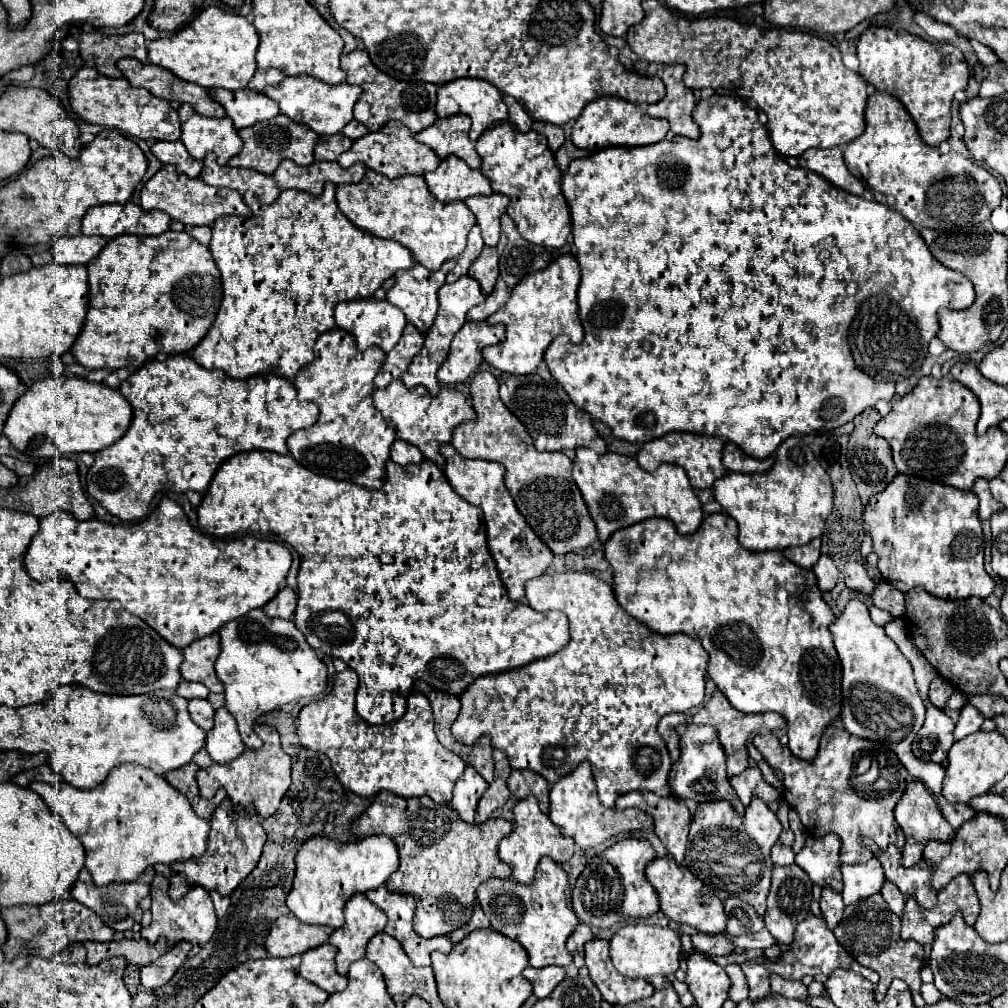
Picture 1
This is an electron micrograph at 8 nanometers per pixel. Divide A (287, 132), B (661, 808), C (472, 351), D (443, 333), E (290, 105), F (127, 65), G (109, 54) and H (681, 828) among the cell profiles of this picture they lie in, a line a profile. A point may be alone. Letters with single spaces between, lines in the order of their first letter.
A
B H
C
D
E
F
G

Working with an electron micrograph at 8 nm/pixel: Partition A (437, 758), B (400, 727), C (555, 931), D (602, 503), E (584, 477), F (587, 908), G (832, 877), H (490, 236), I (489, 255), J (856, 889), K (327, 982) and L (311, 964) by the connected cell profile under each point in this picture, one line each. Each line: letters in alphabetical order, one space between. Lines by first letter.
A B
C
D E
F
G
H
I
J
K L

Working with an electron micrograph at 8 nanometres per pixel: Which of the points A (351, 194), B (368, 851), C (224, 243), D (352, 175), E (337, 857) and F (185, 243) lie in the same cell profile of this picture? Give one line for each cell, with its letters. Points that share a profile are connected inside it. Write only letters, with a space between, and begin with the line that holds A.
A
B E
C
D
F

